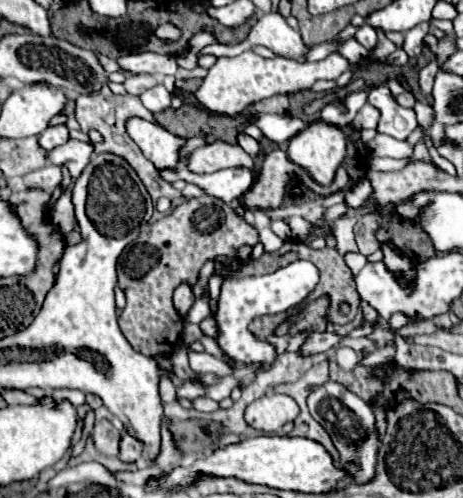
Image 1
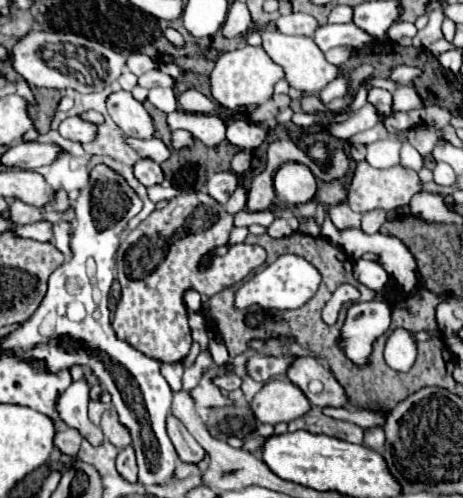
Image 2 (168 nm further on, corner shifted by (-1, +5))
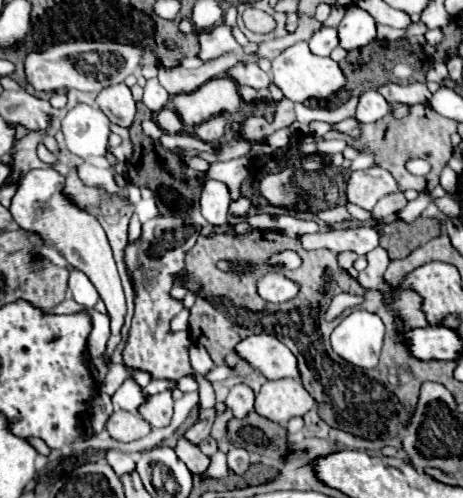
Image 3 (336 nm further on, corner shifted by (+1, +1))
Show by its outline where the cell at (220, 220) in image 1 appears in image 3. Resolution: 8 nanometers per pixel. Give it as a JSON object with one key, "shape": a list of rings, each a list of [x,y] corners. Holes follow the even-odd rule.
{"shape":[[[180,216],[152,218],[142,226],[142,236],[126,246],[126,268],[134,278],[136,312],[132,318],[130,338],[124,348],[124,364],[134,370],[148,372],[152,380],[178,380],[182,376],[196,376],[188,360],[190,334],[170,334],[170,320],[182,310],[182,302],[170,298],[174,276],[184,266],[184,254],[196,244],[198,230],[186,226]]]}

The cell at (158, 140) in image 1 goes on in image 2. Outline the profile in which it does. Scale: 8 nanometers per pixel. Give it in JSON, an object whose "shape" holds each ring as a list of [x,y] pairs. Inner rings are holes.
{"shape":[[[124,90],[114,92],[110,94],[106,104],[108,104],[108,112],[112,120],[124,130],[126,136],[140,138],[140,140],[156,138],[154,136],[156,128],[154,128],[150,114],[138,100],[134,100],[130,92],[124,92]]]}

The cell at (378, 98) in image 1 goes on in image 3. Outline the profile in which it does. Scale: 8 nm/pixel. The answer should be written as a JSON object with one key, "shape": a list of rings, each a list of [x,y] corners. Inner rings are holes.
{"shape":[[[368,90],[360,94],[358,106],[356,106],[356,118],[360,122],[376,122],[388,112],[390,112],[390,106],[378,90]]]}

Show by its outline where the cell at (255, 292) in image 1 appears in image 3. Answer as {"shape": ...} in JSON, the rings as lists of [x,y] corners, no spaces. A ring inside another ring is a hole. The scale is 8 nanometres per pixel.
{"shape":[[[268,272],[258,282],[258,294],[268,302],[288,302],[298,294],[298,286],[280,272]]]}

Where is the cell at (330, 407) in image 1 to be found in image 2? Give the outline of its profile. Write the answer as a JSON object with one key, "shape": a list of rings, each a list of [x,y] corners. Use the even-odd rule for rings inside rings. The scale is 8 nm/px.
{"shape":[[[292,344],[290,350],[302,356],[296,358],[296,362],[288,368],[286,376],[304,392],[310,404],[320,408],[352,408],[350,398],[346,398],[346,390],[342,390],[342,384],[328,368],[318,364],[296,344]]]}

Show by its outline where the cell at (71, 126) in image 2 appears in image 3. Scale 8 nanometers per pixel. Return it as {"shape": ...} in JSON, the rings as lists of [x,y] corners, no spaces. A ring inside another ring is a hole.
{"shape":[[[76,104],[62,120],[66,146],[72,154],[88,160],[106,154],[110,120],[98,106]]]}

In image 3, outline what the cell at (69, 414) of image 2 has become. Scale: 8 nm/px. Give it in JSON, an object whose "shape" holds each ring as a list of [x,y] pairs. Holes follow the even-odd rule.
{"shape":[[[108,450],[106,458],[108,458],[108,464],[114,468],[114,472],[118,476],[132,474],[136,470],[136,462],[132,460],[130,454],[124,454],[124,452],[118,452],[118,450]]]}

